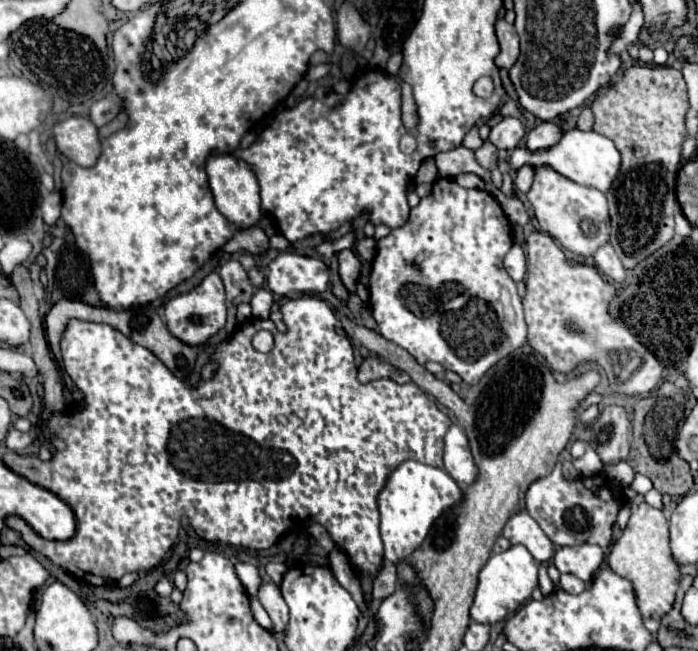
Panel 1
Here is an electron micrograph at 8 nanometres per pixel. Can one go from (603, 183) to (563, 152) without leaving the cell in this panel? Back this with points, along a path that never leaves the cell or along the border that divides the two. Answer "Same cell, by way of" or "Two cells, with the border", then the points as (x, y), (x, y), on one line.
Same cell, by way of (586, 161)

